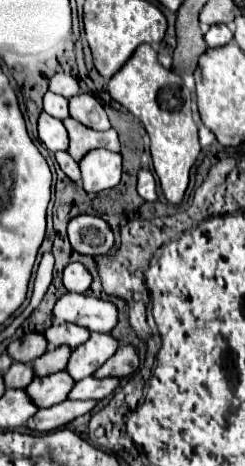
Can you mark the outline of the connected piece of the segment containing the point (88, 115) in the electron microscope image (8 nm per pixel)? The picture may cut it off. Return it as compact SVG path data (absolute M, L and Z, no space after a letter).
M81 93L81 95L71 97L69 99L69 115L91 129L97 129L97 131L111 129L105 109L91 93Z

